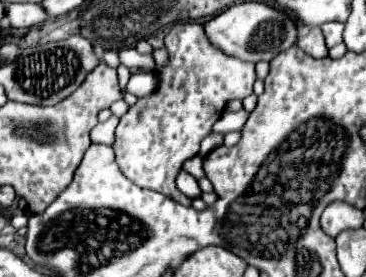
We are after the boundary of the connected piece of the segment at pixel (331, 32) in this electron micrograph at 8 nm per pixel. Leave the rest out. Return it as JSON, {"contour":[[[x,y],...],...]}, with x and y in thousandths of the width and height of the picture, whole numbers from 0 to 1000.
{"contour":[[[888,83],[877,90],[877,112],[883,112],[883,134],[888,134],[888,162],[904,177],[915,162],[926,162],[937,141],[932,141],[932,119],[937,119],[937,83]]]}

